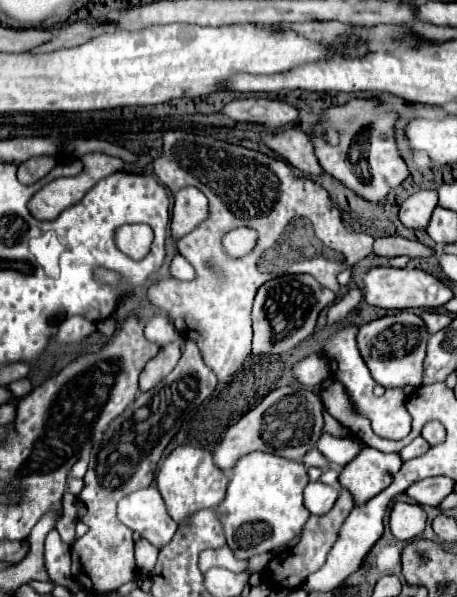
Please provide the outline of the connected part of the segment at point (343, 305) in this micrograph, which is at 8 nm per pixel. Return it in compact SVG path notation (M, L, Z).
M351 288L347 290L327 312L327 324L339 324L347 318L347 314L361 302L363 292L359 288Z

